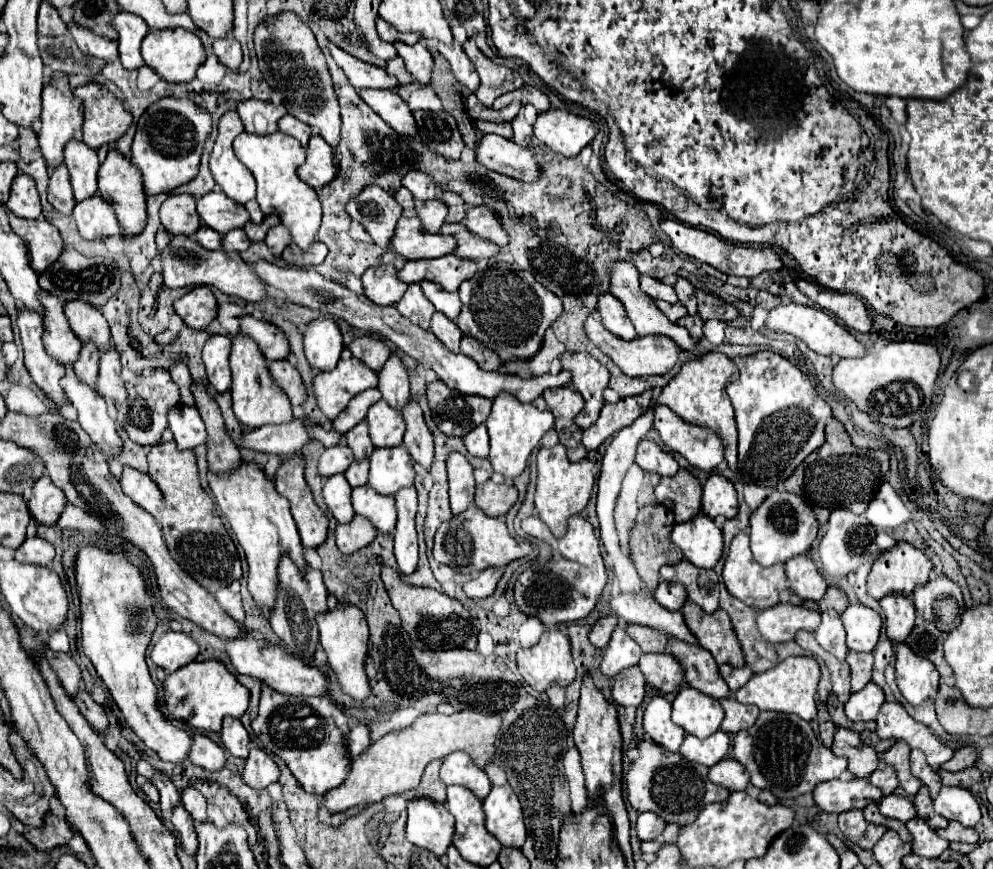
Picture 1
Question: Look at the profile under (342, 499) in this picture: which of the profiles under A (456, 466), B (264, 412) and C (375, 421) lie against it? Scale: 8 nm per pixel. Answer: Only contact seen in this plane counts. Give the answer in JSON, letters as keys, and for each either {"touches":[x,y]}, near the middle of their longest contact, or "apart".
{"A":"apart","B":"apart","C":"apart"}

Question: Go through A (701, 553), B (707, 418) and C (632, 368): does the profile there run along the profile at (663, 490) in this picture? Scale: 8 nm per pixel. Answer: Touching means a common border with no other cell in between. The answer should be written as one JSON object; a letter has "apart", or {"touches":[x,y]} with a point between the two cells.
{"A":{"touches":[689,518]},"B":"apart","C":"apart"}

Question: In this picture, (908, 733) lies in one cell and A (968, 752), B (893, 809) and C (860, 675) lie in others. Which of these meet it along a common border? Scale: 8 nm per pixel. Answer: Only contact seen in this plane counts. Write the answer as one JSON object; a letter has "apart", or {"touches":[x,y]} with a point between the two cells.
{"A":{"touches":[949,758]},"B":"apart","C":"apart"}

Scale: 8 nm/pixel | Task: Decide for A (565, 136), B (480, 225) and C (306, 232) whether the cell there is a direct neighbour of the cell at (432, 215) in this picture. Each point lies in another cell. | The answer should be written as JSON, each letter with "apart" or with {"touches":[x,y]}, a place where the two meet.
{"A":"apart","B":"apart","C":"apart"}

